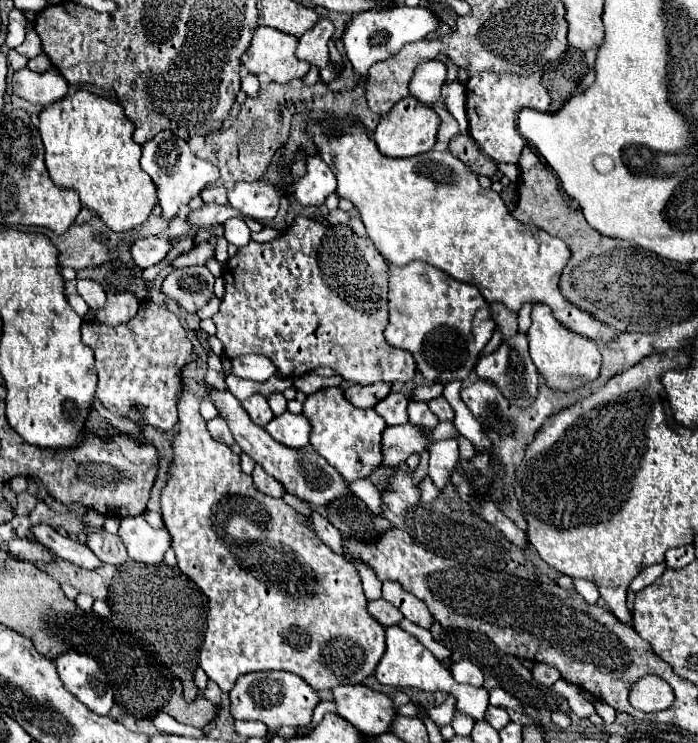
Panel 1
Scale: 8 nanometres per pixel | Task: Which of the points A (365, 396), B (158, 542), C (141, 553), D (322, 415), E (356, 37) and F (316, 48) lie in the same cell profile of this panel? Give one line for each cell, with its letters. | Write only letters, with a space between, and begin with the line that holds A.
A
B C
D
E
F

